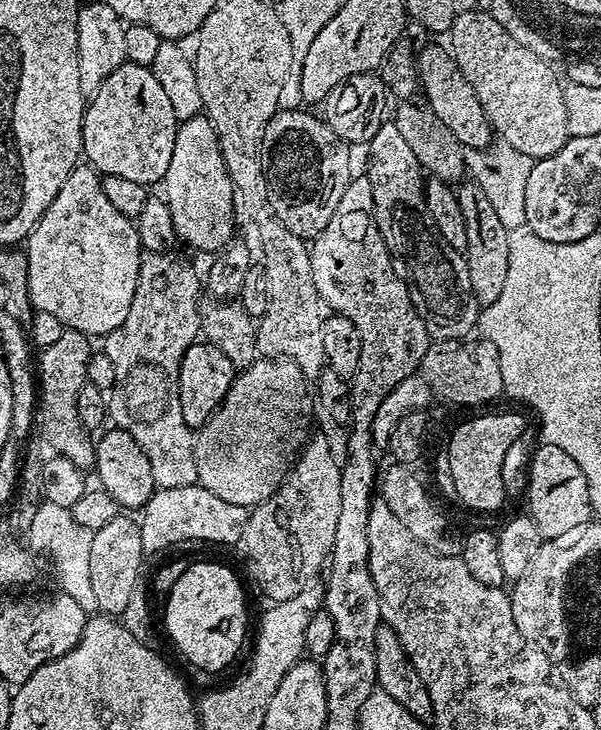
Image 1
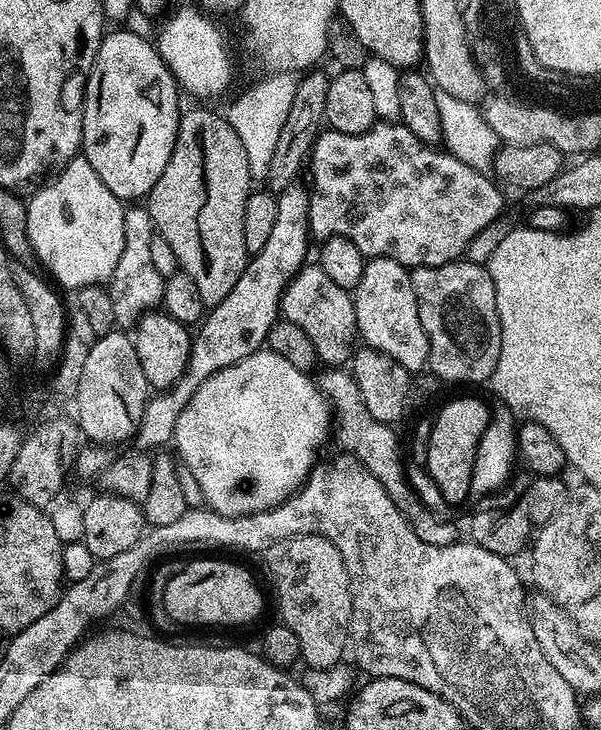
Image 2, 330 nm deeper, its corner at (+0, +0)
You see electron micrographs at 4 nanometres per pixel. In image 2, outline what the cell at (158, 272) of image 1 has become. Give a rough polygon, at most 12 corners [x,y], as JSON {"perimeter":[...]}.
{"perimeter":[[125,207],[122,258],[106,285],[131,329],[159,309],[166,278],[150,254],[147,207]]}

